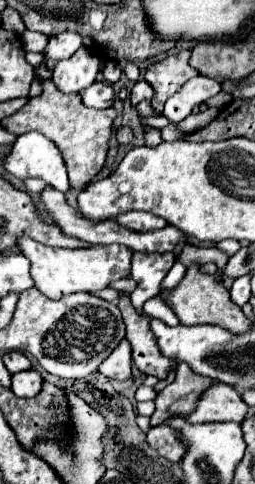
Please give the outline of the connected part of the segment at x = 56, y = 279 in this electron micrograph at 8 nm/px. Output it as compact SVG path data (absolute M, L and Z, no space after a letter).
M20 235L16 247L22 255L30 261L30 277L34 287L46 295L48 299L60 299L62 295L70 295L76 291L94 293L110 285L110 281L122 279L130 275L130 259L132 251L124 245L96 245L88 249L62 249L62 247L48 247L42 245L28 235Z

